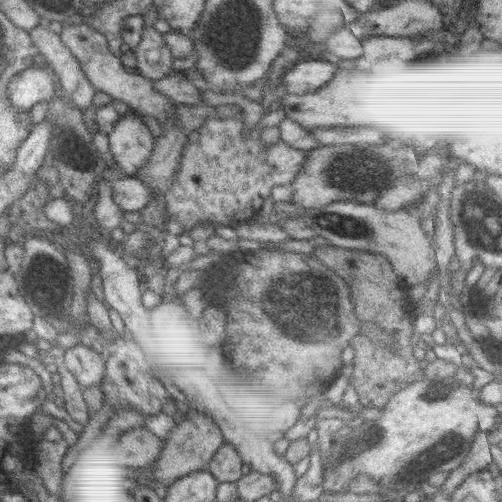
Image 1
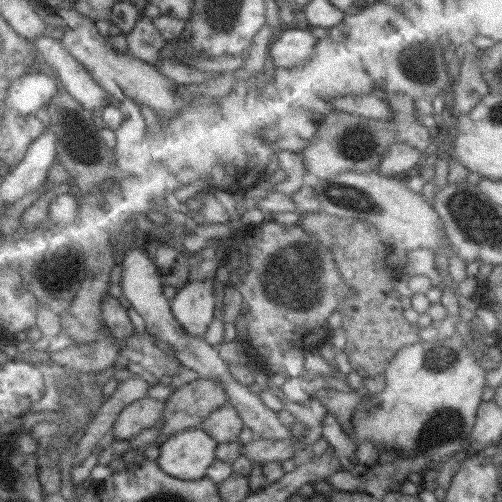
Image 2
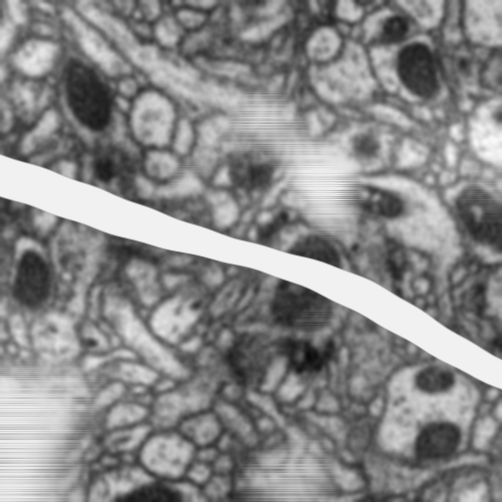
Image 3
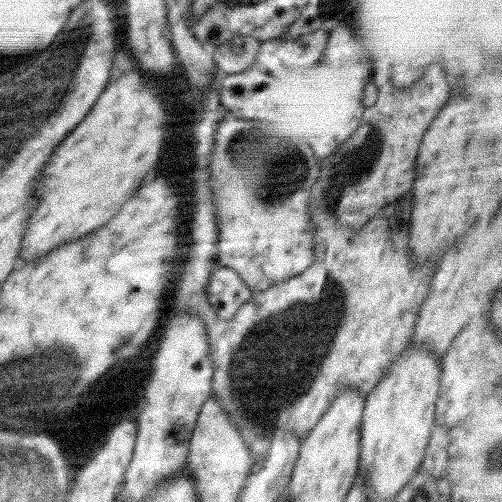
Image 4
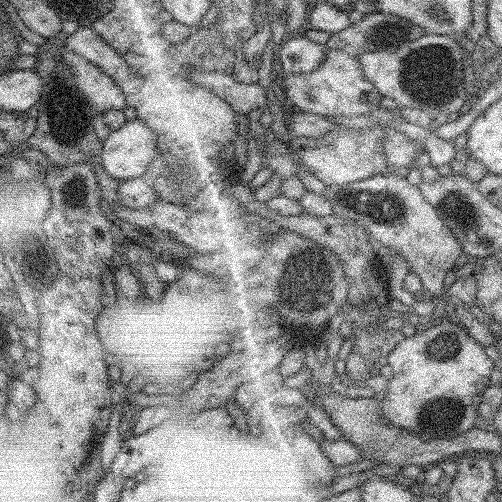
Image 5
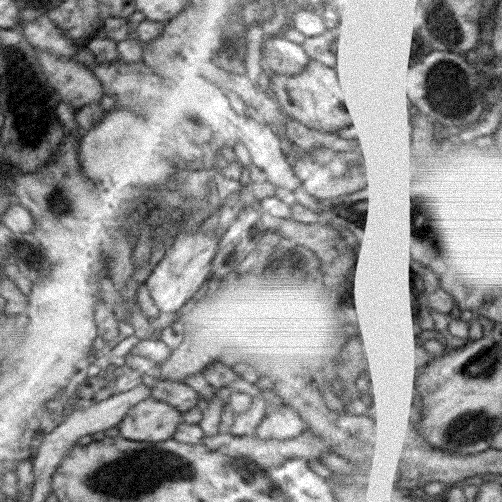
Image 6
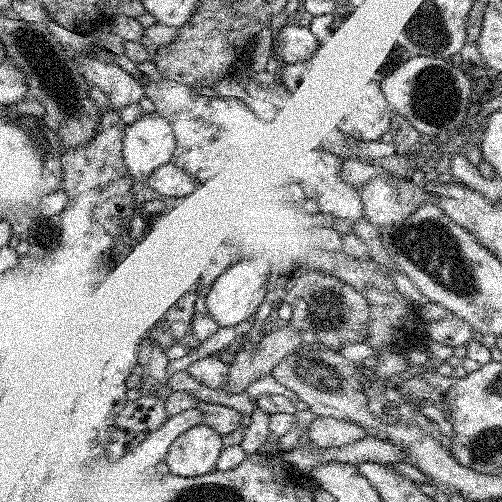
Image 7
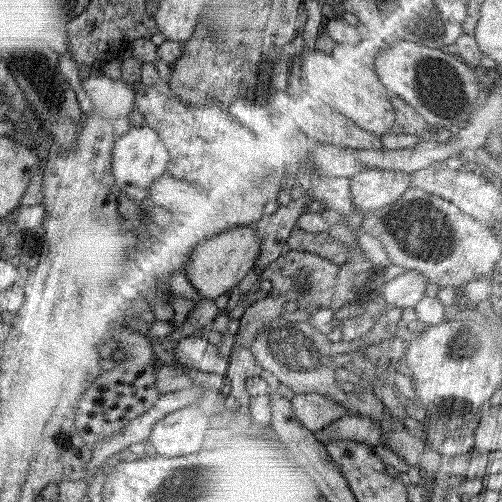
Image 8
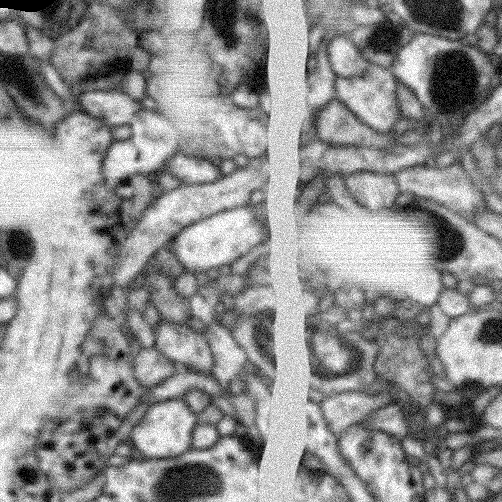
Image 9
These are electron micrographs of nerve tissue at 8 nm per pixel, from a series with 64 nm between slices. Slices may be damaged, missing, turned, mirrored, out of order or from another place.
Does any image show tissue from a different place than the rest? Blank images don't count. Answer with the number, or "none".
4

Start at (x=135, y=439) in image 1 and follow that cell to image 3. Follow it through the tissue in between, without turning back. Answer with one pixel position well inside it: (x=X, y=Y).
(x=123, y=414)

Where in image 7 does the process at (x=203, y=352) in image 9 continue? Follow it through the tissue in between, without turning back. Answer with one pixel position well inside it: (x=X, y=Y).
(x=210, y=372)

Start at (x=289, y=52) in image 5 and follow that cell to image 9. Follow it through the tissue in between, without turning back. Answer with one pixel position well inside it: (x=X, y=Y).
(x=346, y=59)

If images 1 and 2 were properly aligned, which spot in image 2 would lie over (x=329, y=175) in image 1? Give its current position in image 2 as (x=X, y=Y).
(x=334, y=141)

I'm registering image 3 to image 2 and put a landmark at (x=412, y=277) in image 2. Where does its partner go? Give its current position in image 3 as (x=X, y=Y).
(x=414, y=277)

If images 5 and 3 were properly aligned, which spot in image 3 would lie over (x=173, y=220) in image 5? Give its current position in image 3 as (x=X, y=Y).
(x=203, y=193)

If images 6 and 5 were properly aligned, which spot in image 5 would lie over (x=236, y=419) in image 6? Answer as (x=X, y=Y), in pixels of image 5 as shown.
(x=261, y=438)

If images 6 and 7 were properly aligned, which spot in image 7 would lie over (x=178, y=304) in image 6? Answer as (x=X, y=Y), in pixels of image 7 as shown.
(x=233, y=324)

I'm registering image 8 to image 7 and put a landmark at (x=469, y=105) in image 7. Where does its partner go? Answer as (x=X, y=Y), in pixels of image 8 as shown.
(x=473, y=96)

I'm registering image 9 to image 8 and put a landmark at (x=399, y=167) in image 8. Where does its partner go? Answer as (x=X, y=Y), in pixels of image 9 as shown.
(x=391, y=165)

